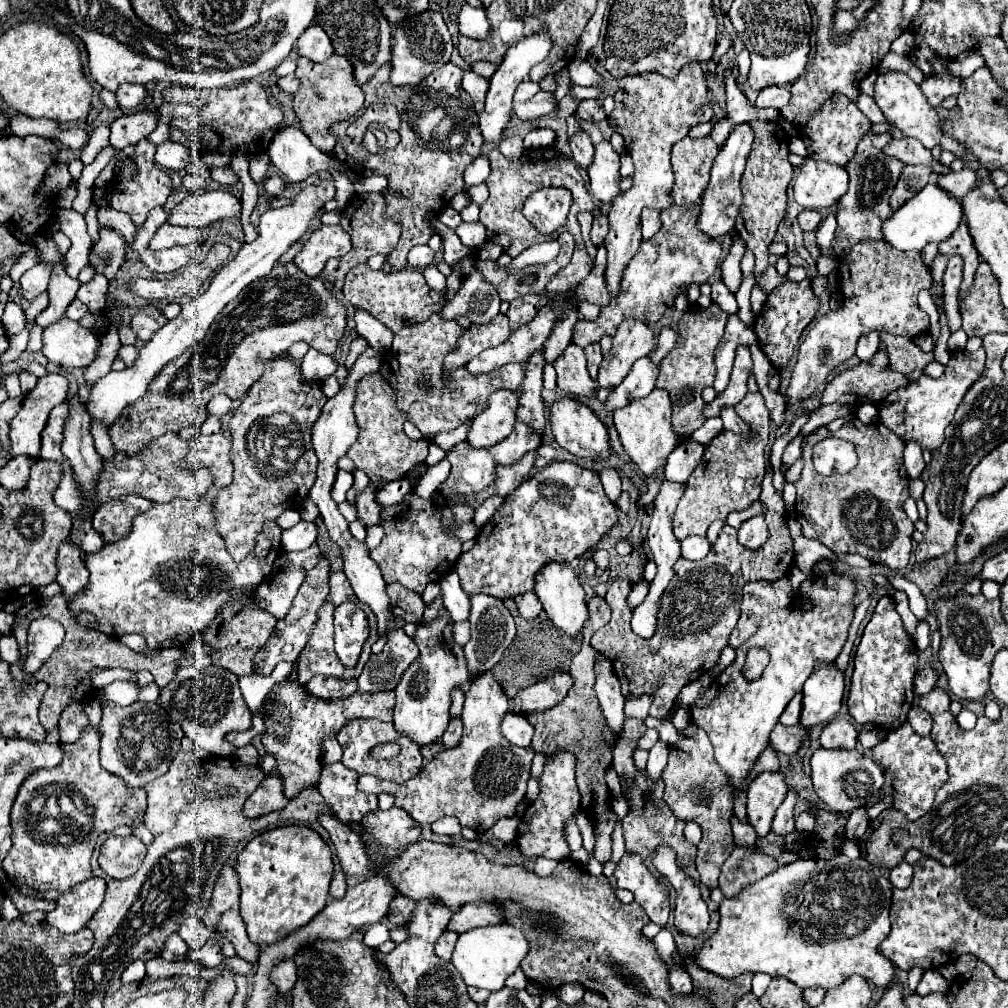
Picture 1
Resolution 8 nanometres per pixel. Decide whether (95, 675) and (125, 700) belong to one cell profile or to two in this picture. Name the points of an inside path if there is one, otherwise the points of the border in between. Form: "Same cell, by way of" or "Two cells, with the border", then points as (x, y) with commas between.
Two cells, with the border (102, 689), (105, 688), (105, 686), (109, 686), (109, 684), (111, 684), (111, 682), (114, 682), (115, 680), (129, 679), (130, 681), (137, 683)

